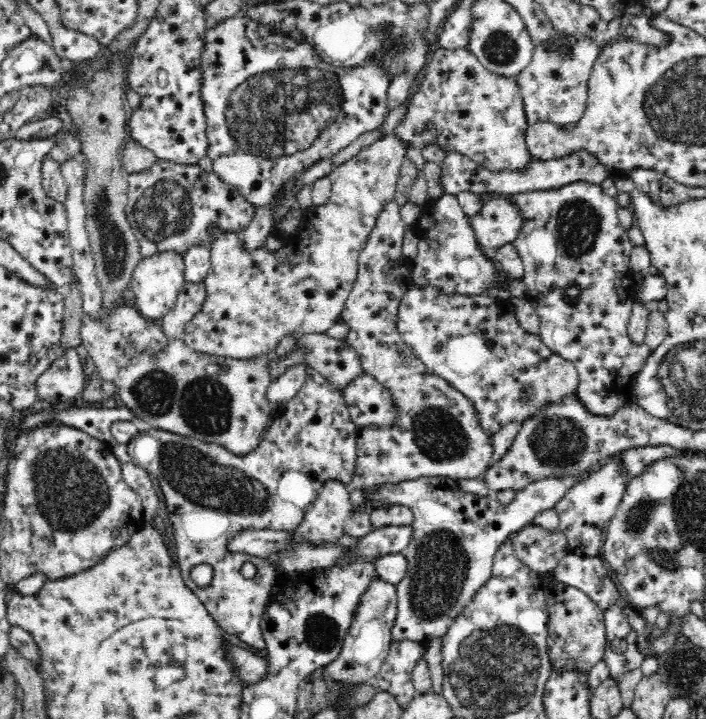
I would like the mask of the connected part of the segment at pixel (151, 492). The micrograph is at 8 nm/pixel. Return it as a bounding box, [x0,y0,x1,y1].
[113,443,158,524]

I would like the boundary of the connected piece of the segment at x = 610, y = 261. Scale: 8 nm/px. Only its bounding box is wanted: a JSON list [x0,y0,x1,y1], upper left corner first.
[502,182,652,415]

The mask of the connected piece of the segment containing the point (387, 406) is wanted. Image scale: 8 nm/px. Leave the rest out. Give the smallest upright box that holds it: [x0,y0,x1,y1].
[341,373,396,428]

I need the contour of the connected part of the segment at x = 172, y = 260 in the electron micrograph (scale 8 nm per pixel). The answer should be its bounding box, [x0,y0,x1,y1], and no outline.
[130,252,184,319]

